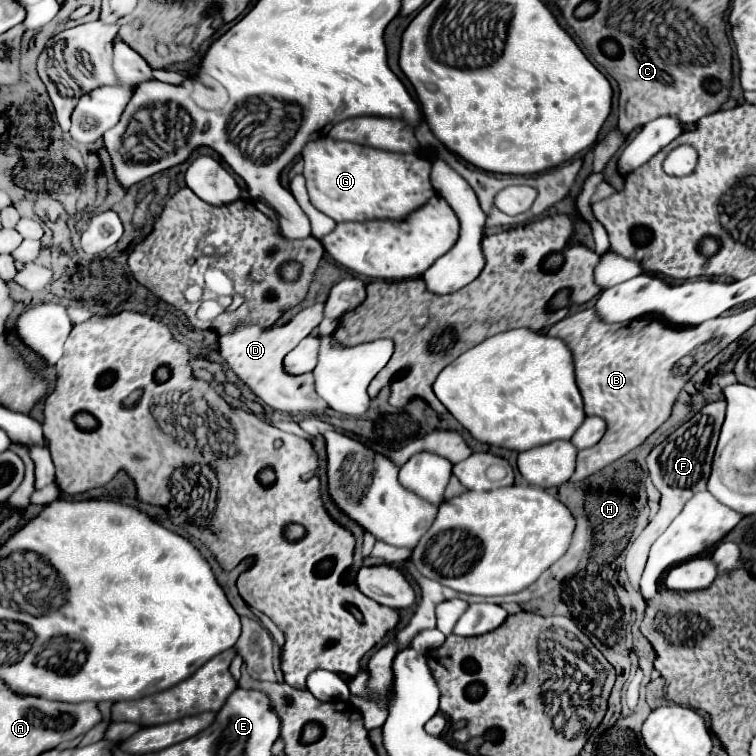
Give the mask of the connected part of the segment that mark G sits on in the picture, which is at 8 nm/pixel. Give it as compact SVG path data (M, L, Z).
M317 137L303 147L301 155L311 203L335 221L405 219L435 195L429 181L431 159L419 153L391 153L351 141Z

